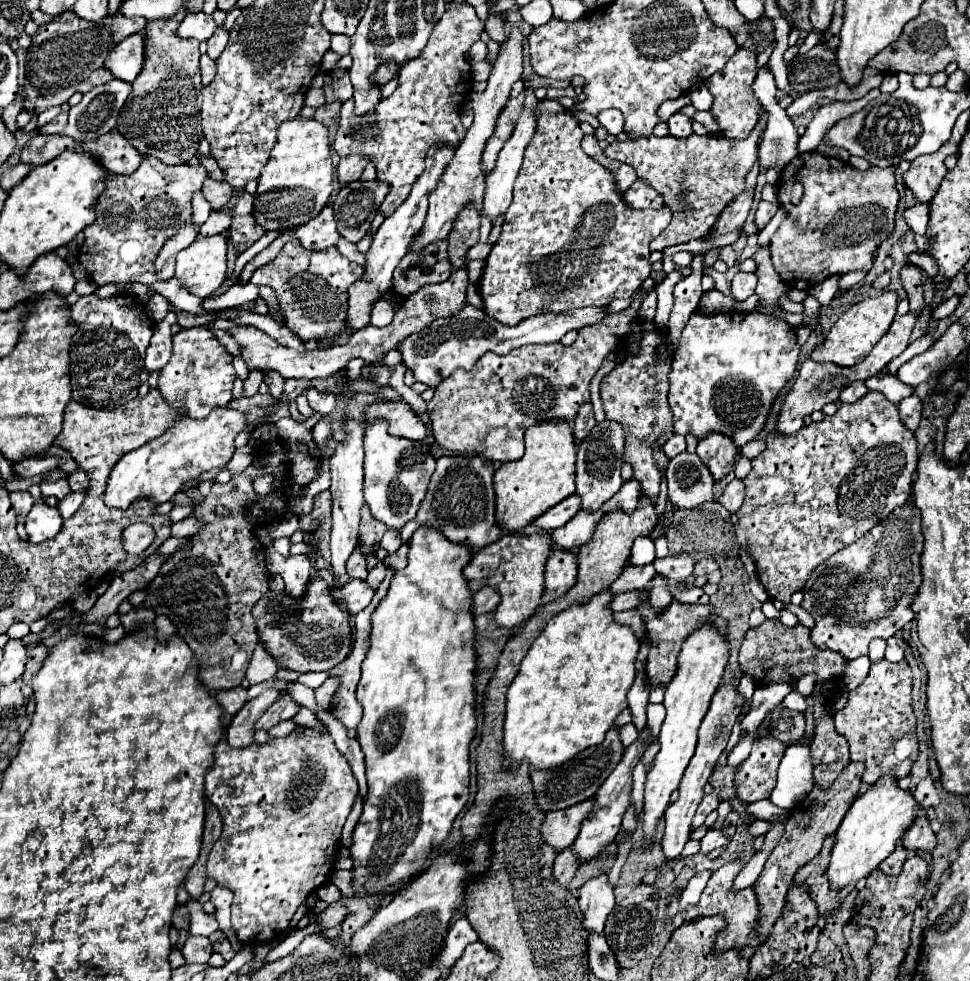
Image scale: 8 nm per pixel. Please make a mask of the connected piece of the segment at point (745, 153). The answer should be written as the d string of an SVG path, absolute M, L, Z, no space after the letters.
M766 114L758 120L756 130L744 140L726 140L724 136L696 136L690 138L642 138L636 142L614 141L604 153L607 157L630 164L638 178L648 182L672 210L672 222L666 230L650 242L650 250L664 250L666 246L690 242L708 236L716 224L716 218L728 206L728 202L744 190L744 176L756 162L756 140L764 130Z

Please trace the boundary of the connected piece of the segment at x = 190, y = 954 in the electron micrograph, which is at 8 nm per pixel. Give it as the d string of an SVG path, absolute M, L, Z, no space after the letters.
M188 936L182 954L186 958L186 964L208 964L212 956L212 942L206 936Z

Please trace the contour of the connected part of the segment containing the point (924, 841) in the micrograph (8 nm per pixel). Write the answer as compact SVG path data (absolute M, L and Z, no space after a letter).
M926 816L916 818L914 826L908 828L908 834L904 834L902 844L908 850L924 850L924 852L932 852L936 848L936 836L930 830Z

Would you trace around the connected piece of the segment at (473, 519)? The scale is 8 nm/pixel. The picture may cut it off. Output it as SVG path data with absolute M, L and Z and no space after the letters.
M442 456L438 458L436 472L428 486L428 494L412 522L408 522L400 532L404 540L410 540L414 530L422 524L430 524L440 530L448 540L458 544L468 544L474 550L496 542L502 530L496 524L496 500L492 488L494 464L480 456Z

